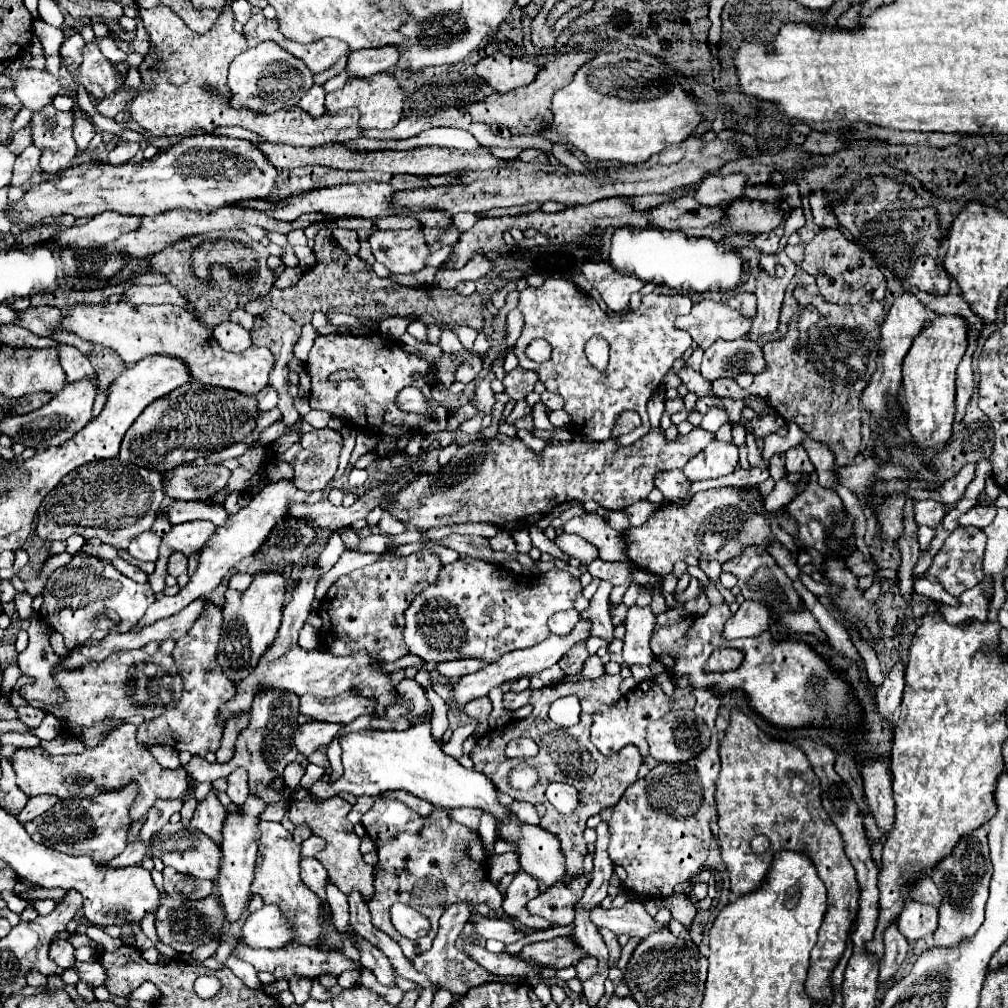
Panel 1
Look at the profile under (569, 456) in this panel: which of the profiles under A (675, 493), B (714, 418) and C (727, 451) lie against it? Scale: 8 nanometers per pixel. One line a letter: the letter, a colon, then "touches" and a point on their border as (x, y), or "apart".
A: touches (664, 471)
B: touches (707, 430)
C: touches (699, 452)

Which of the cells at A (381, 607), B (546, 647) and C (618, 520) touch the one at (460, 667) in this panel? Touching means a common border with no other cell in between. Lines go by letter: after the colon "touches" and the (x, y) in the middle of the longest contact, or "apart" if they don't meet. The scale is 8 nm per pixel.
A: apart
B: touches (470, 673)
C: apart

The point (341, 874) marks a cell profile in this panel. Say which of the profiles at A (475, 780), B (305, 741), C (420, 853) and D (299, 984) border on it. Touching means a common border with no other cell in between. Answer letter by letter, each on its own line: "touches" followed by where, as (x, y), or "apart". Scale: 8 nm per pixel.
A: touches (323, 798)
B: apart
C: touches (373, 883)
D: apart

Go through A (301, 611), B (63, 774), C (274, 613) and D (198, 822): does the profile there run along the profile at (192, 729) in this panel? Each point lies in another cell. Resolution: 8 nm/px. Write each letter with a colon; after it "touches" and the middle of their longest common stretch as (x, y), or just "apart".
A: touches (223, 704)
B: touches (138, 742)
C: touches (217, 649)
D: apart

